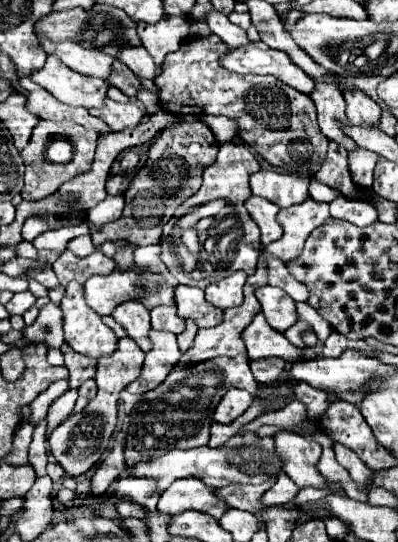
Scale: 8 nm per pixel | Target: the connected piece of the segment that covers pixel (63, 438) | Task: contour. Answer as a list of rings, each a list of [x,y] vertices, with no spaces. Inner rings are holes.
[[[129,337],[119,339],[119,347],[113,355],[99,359],[97,365],[97,395],[89,401],[89,405],[85,407],[83,413],[75,413],[71,417],[67,417],[51,435],[49,435],[49,443],[51,443],[51,451],[55,455],[55,459],[59,461],[59,465],[65,469],[67,475],[77,477],[83,475],[85,471],[89,471],[105,453],[105,449],[109,447],[109,439],[115,431],[117,425],[117,401],[119,401],[119,393],[121,389],[125,389],[131,381],[135,381],[141,373],[141,365],[143,365],[145,353],[137,347],[137,343]]]

